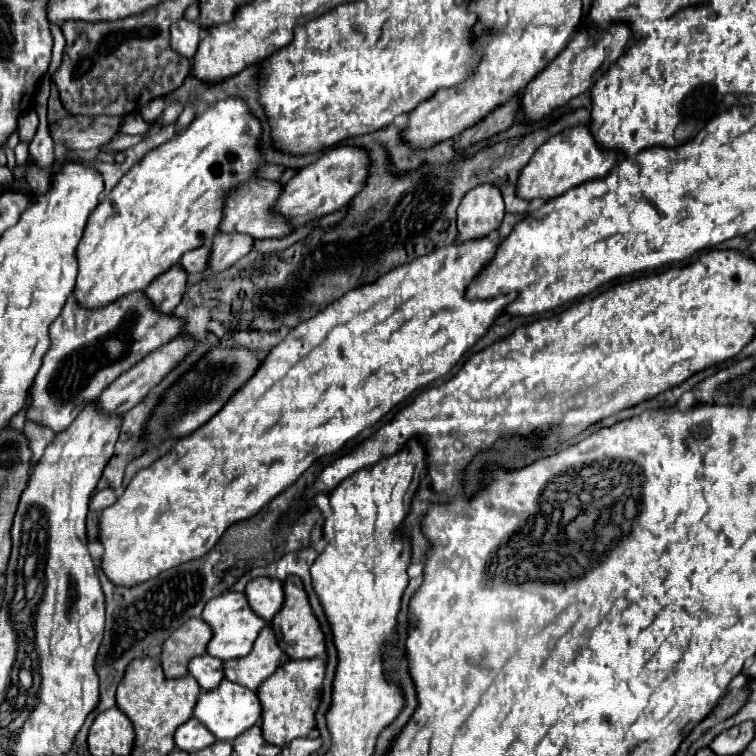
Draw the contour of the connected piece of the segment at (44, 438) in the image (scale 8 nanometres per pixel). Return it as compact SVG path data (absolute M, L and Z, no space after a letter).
M29 420L25 422L24 433L29 440L29 447L33 453L30 461L31 469L29 475L31 475L34 467L43 456L45 448L54 439L55 434L50 428L35 424Z

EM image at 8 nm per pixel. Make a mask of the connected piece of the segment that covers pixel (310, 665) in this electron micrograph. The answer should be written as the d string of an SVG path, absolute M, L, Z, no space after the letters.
M311 658L285 662L283 666L277 668L277 672L271 678L267 678L261 684L261 688L257 690L257 696L263 704L261 730L269 744L283 748L295 738L305 738L315 728L317 724L315 712L319 710L323 680L325 680L325 660Z

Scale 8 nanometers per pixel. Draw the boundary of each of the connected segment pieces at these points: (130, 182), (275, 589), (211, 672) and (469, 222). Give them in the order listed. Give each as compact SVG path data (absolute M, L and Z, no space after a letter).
M227 98L209 106L173 140L147 152L147 156L121 178L117 188L111 192L111 200L105 196L89 216L85 234L75 252L79 274L73 296L77 304L93 310L131 292L145 290L151 280L175 266L185 252L209 242L217 234L217 226L223 216L223 194L241 182L255 180L253 172L263 164L257 148L259 134L261 124L249 114L247 104L239 98Z
M255 578L245 588L249 606L265 622L271 622L283 606L283 582L273 578Z
M209 654L197 656L189 662L189 674L197 678L197 682L201 684L201 688L205 692L217 688L217 684L221 684L221 680L225 678L223 672L223 662L219 658L213 658Z
M481 184L465 194L457 210L457 244L485 238L497 230L505 216L501 192L491 184Z

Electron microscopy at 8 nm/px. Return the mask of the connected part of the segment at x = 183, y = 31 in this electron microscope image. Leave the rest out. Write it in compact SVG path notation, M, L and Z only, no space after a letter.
M181 18L171 26L171 46L179 54L191 58L197 52L201 34L203 34L203 28L197 22L189 22L187 18Z

